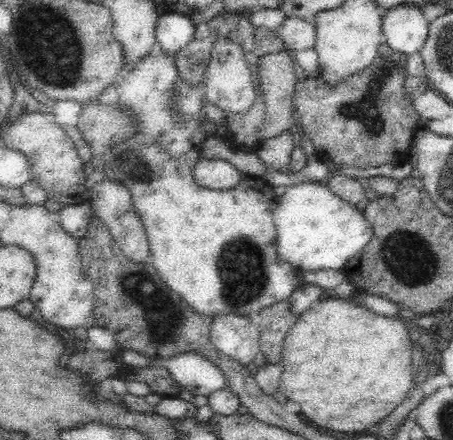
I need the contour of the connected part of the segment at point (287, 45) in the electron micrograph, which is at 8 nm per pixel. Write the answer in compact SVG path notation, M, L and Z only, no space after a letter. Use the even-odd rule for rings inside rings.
M286 18L286 20L273 33L281 39L283 49L288 52L309 50L314 48L316 27L313 22L306 22L299 18Z

